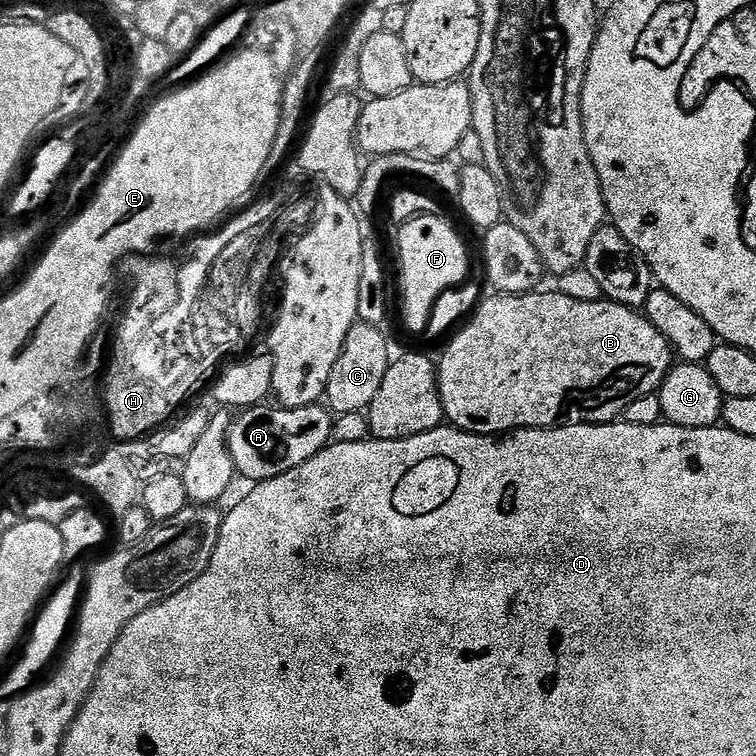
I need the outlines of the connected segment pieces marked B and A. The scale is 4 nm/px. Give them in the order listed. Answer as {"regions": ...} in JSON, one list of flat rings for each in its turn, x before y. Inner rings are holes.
{"regions":[[[533,290,523,294,492,294,492,297,481,299,477,309,472,313,469,322,460,328,462,337,460,343,453,345,450,342,444,348,444,357,438,360,438,375,440,377,440,397,442,398,442,406,444,407,444,415,447,423,454,428,460,428,463,432,473,432,479,436,499,436,515,432,518,428,558,428,562,424,610,424,619,421,623,417,626,406,630,406,630,402,634,402,634,398,642,398,643,396,651,396,659,389,660,384,668,376,668,372,674,367,674,353,672,347,666,342,666,338,662,338,662,334,658,334,658,330,644,315,643,311,627,308,621,304,616,304,613,300,601,298,594,302,578,302,578,298,566,298,558,290,552,292,540,292,541,290]],[[323,403,297,408,268,407,243,409,237,415,240,417,231,421,226,437,237,473,251,482,278,478,278,474,302,466,302,462,314,458,314,454,333,443,334,416]]]}

